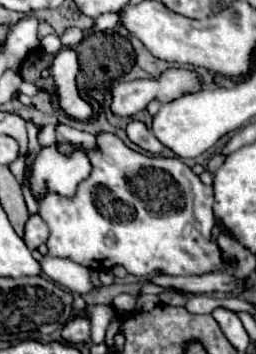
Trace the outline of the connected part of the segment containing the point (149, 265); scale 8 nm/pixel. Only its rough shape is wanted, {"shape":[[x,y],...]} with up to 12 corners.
{"shape":[[97,135],[25,243],[91,269],[225,269],[181,159]]}

